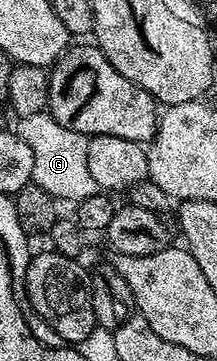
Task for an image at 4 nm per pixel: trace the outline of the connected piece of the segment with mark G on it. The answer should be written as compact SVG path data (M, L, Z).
M45 111L17 121L16 132L33 154L32 180L50 193L57 201L70 200L76 204L88 196L99 193L99 186L88 167L87 144L89 137L75 130L64 128Z

